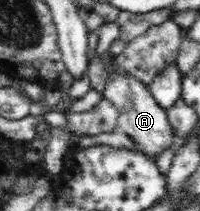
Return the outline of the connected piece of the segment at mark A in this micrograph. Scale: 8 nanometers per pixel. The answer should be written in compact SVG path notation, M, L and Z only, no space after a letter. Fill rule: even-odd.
M114 74L106 83L102 93L119 111L117 126L134 142L137 152L147 155L155 161L164 150L168 149L175 137L168 121L167 110L157 104L152 97L148 84L125 74Z

